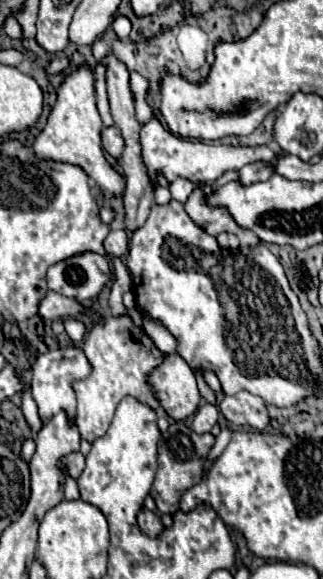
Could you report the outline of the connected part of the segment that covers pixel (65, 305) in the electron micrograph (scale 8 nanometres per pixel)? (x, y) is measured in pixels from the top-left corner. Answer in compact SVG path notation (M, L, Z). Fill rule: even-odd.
M49 291L37 305L37 315L41 319L51 319L51 321L61 319L61 317L75 317L81 311L83 311L81 303L61 297L59 293L53 293L53 291Z

